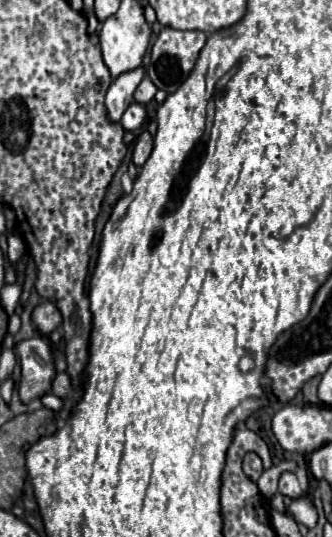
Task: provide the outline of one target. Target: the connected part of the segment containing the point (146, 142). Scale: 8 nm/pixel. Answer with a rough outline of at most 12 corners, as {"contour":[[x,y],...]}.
{"contour":[[147,131],[139,135],[133,163],[137,167],[149,159],[153,139]]}

